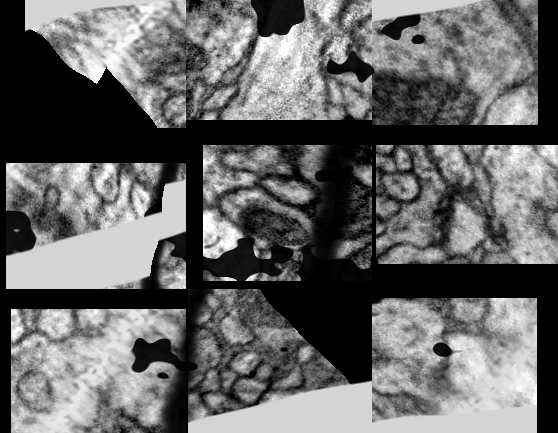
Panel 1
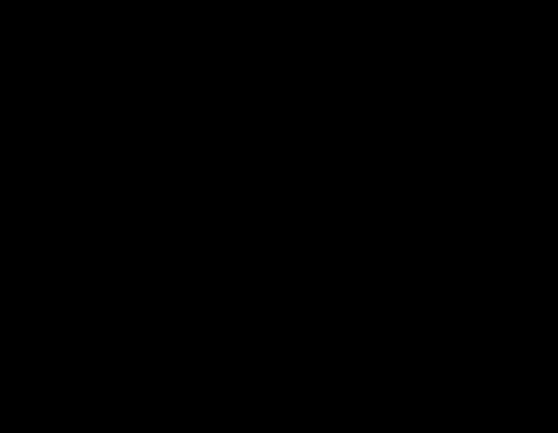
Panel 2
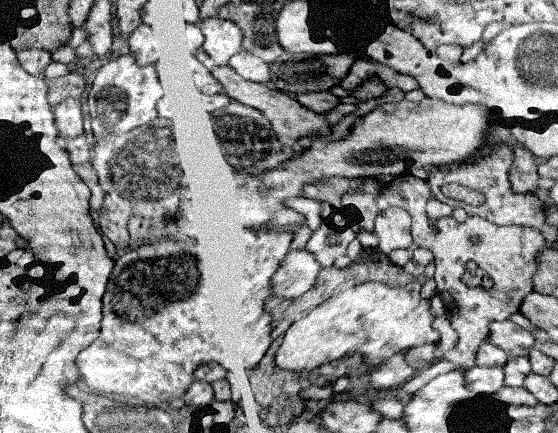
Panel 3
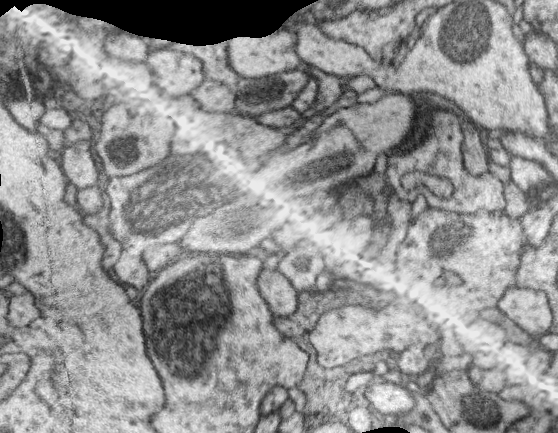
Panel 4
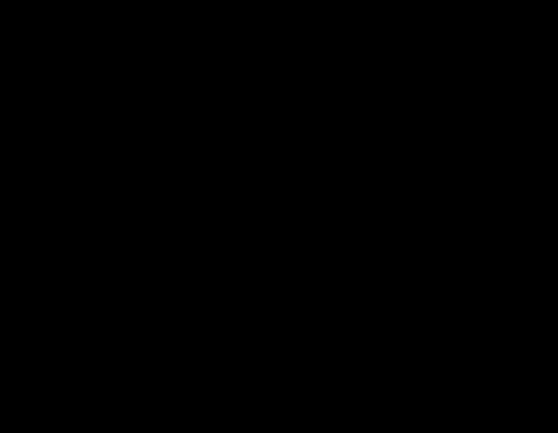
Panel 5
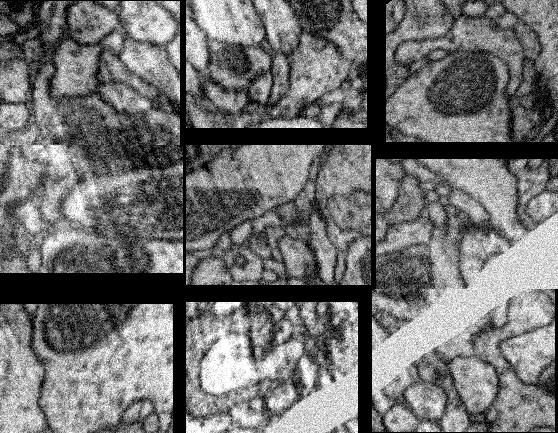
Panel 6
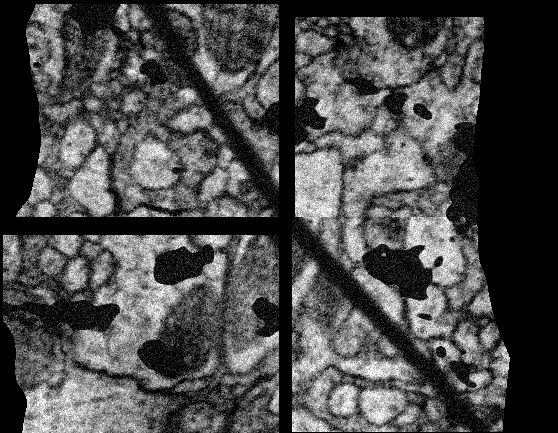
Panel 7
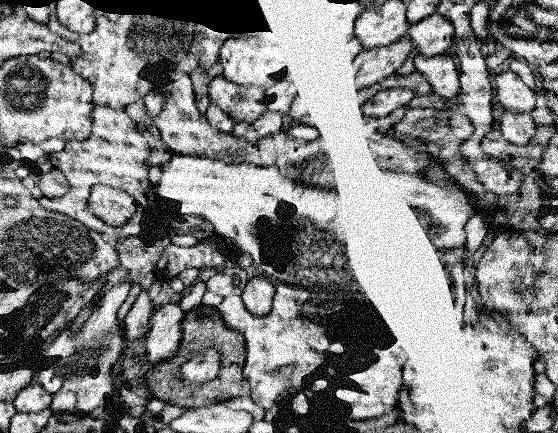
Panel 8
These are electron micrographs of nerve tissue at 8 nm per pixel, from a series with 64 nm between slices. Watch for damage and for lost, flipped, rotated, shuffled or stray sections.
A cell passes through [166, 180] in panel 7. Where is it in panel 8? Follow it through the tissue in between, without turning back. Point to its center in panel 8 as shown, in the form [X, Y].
[202, 369]

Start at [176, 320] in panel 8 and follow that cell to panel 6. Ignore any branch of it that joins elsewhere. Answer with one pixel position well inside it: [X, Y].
[284, 330]

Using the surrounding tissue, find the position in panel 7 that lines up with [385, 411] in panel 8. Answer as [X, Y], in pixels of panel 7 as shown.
[84, 358]

